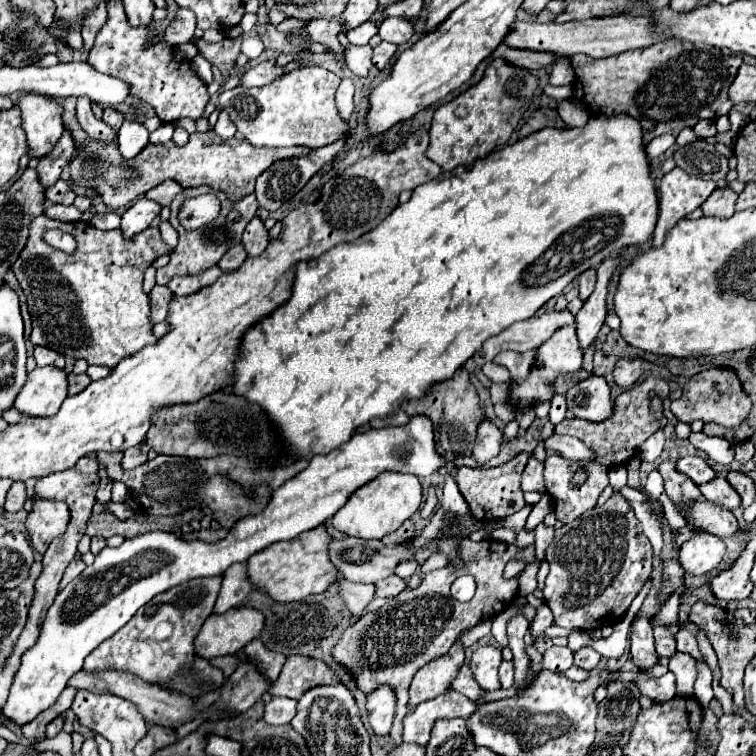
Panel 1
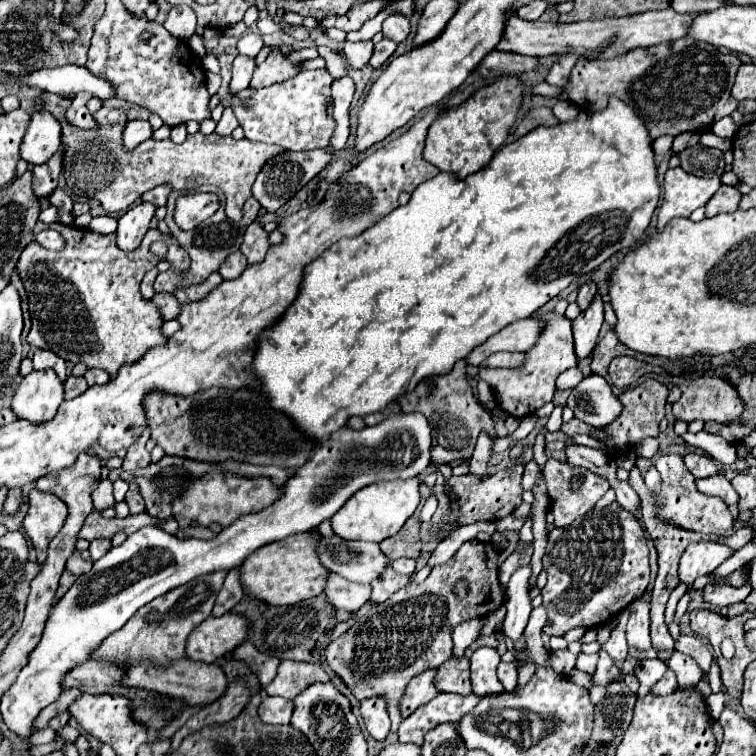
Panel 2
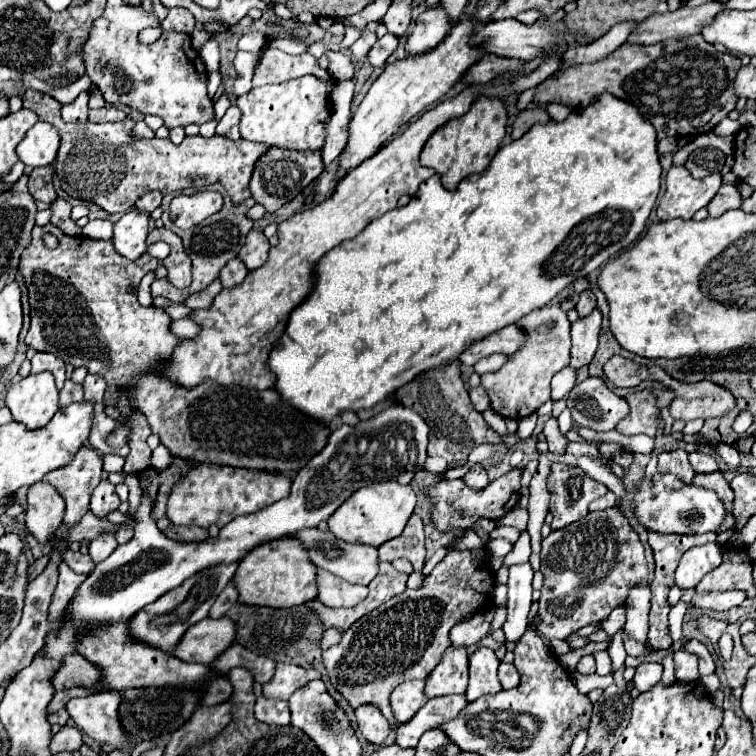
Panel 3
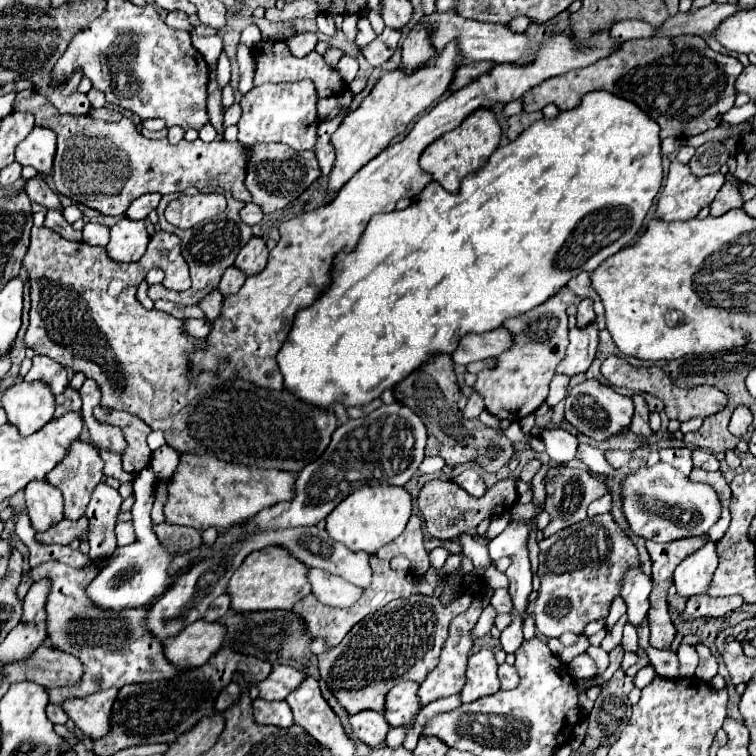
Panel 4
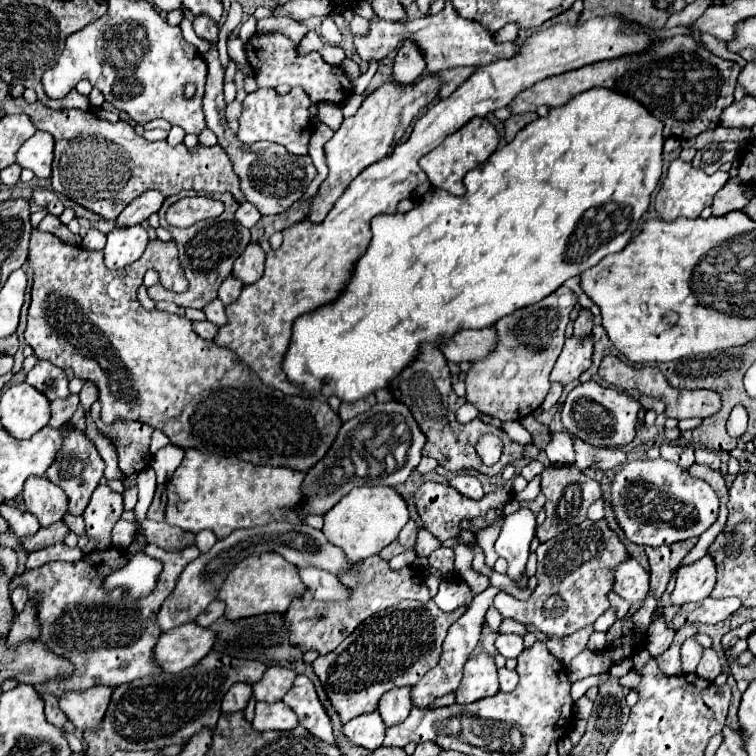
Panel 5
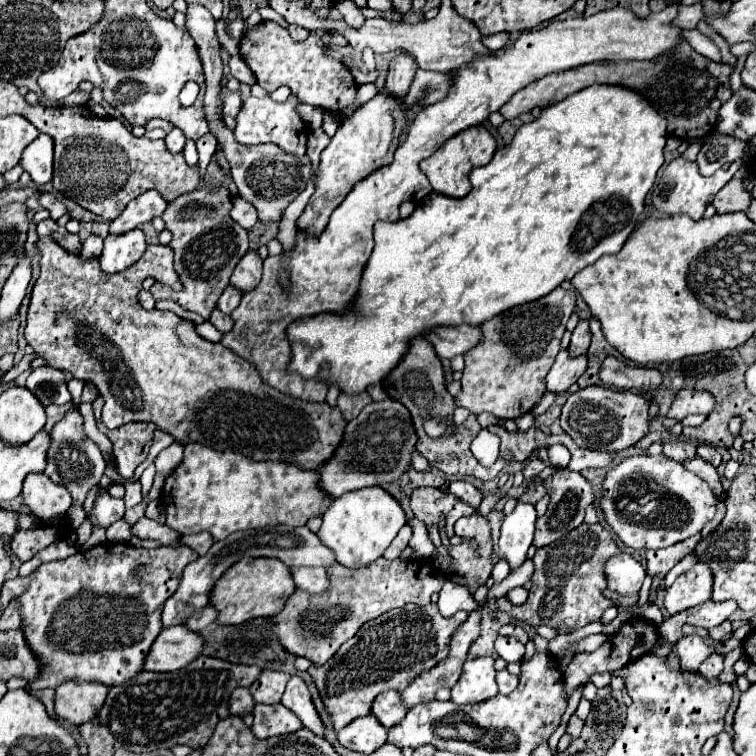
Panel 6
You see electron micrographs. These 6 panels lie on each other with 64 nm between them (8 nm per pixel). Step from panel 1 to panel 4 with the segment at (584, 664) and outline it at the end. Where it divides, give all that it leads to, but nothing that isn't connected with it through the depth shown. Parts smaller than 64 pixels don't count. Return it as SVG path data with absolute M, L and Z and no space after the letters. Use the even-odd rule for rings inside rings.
M584 652L584 654L580 654L580 656L576 656L576 658L568 664L568 668L570 668L572 676L574 676L574 678L578 678L578 680L596 676L596 664L594 664L594 660L592 660L586 652Z

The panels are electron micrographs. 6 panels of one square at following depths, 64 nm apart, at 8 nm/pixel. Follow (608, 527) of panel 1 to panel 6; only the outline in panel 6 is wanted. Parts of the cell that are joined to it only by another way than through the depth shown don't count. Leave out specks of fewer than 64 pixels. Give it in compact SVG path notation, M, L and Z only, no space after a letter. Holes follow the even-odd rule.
M582 524L576 530L568 532L564 540L556 540L548 548L536 550L534 556L534 574L530 578L532 588L526 604L512 606L510 602L502 602L502 610L520 618L530 626L550 626L554 630L564 628L582 628L590 622L602 618L604 610L614 606L612 600L602 596L604 584L604 560L614 556L618 550L616 542L600 524Z

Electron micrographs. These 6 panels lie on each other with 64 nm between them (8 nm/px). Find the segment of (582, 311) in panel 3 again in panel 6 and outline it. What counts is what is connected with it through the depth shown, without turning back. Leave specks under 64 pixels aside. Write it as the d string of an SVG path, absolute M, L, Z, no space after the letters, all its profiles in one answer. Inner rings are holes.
M580 320L576 330L572 332L572 340L570 340L568 352L570 352L570 356L582 356L582 354L588 354L588 346L590 346L588 320Z

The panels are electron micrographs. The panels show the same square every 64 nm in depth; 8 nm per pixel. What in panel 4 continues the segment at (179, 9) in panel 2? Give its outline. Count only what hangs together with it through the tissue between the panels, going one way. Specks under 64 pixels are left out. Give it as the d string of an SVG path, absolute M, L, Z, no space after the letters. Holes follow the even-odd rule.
M170 12L168 18L166 18L166 24L172 26L172 28L182 28L182 30L190 28L190 20L184 12Z

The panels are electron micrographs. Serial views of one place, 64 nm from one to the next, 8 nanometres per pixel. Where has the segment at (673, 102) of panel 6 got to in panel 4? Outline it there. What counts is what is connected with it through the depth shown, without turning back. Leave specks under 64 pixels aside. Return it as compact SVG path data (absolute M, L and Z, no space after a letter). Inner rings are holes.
M664 36L664 38L648 38L648 40L630 40L630 42L624 42L618 52L614 52L608 58L598 60L596 64L566 72L562 76L548 78L542 84L530 88L522 96L522 110L536 112L536 110L542 110L546 104L556 104L560 110L570 110L580 102L584 94L592 90L606 90L638 104L652 120L660 124L662 138L668 138L668 136L688 138L688 136L702 134L710 128L716 128L720 124L722 114L734 106L734 96L736 96L734 82L738 74L742 72L742 68L744 66L736 58L710 50L702 36L668 36L668 38Z

